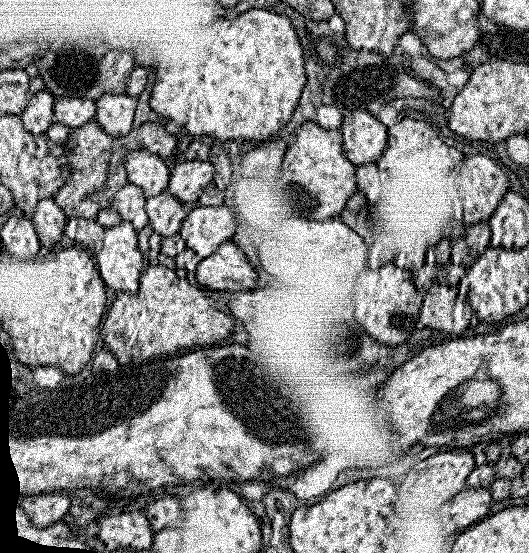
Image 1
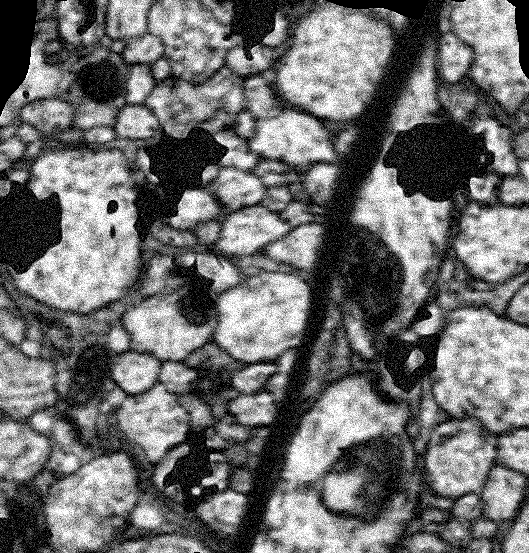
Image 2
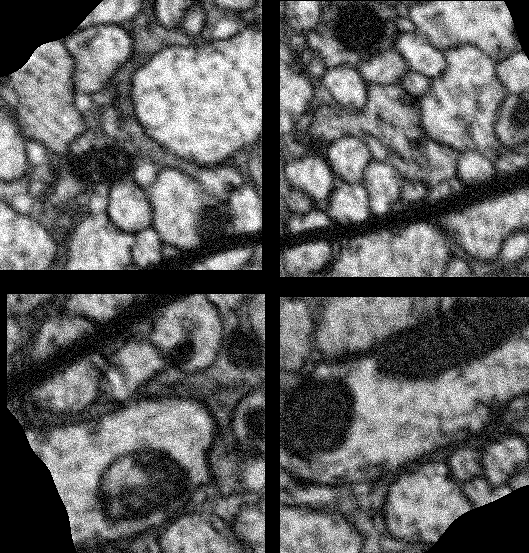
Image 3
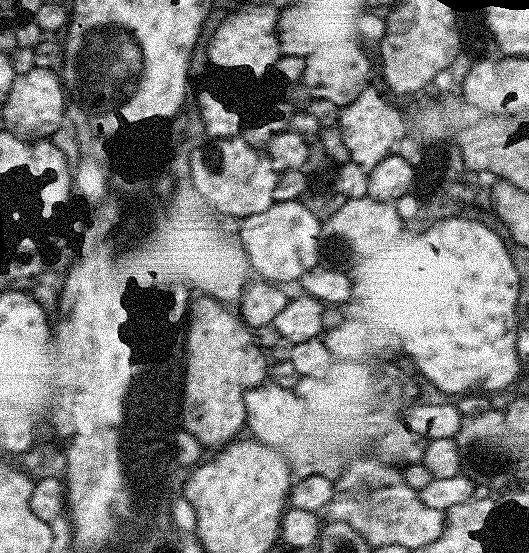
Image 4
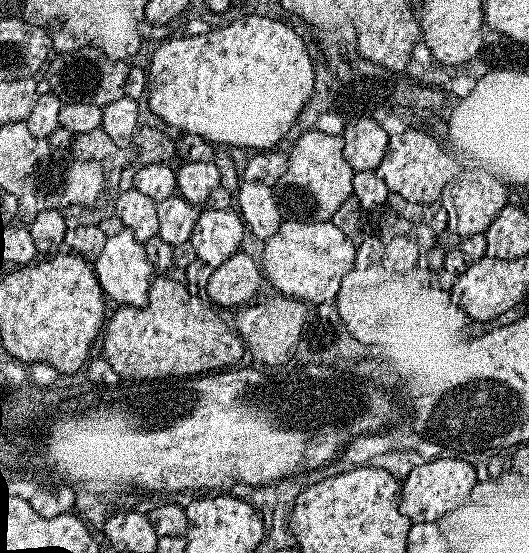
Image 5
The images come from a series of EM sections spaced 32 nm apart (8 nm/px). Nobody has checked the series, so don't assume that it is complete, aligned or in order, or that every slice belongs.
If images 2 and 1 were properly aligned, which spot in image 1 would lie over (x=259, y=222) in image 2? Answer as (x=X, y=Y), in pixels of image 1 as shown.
(x=198, y=234)

